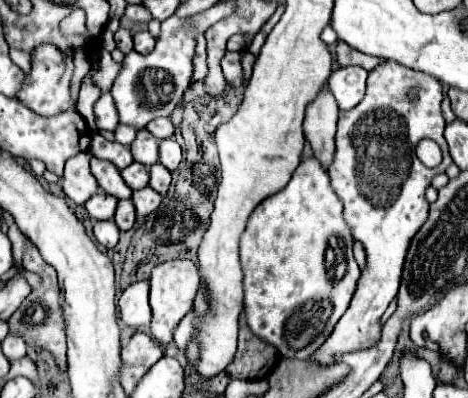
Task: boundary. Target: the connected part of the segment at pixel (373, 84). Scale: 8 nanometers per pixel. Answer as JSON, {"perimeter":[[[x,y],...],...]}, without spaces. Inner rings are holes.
{"perimeter":[[[387,60],[369,72],[365,98],[355,108],[339,112],[335,136],[337,150],[327,172],[333,190],[345,204],[343,216],[353,230],[353,238],[365,246],[367,268],[361,272],[349,310],[337,322],[331,338],[311,356],[315,362],[331,364],[333,354],[369,348],[379,340],[379,318],[397,296],[409,242],[429,214],[425,188],[435,174],[445,172],[451,164],[447,142],[443,138],[445,120],[441,114],[441,100],[441,84],[435,78]],[[411,88],[419,88],[415,102],[409,98]],[[421,138],[431,138],[441,146],[443,162],[437,168],[427,168],[417,158],[415,146]]]}

